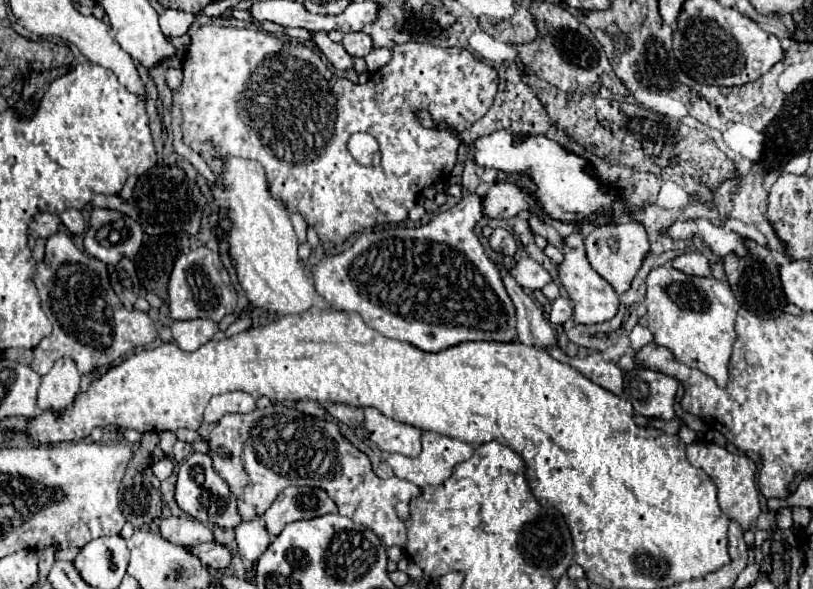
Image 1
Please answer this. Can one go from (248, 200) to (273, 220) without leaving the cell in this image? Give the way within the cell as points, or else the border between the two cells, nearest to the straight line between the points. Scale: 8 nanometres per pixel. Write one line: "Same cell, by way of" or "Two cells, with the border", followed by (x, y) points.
Same cell, by way of (268, 206)

